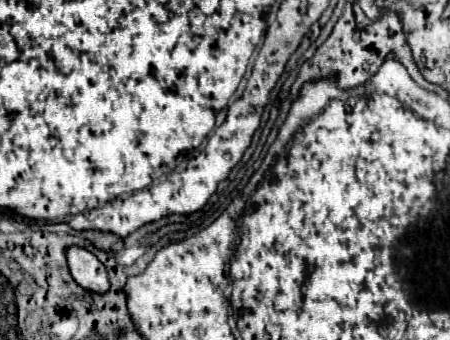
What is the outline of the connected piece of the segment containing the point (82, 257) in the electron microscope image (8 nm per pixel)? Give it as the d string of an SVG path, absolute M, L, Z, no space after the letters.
M71 247L67 251L69 259L69 271L73 279L87 291L105 293L109 289L109 277L105 265L87 249L83 247Z

